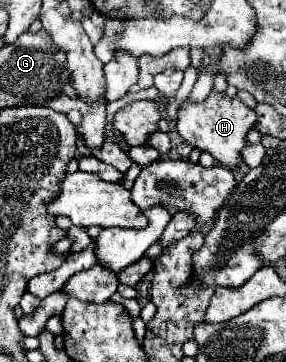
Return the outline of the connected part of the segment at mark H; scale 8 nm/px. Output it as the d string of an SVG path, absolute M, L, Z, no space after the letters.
M211 93L201 103L191 103L191 101L183 103L183 107L179 111L179 119L177 119L177 131L191 147L209 153L219 165L235 169L235 167L245 165L241 151L247 145L245 137L247 137L249 129L255 127L253 125L255 121L257 121L255 111L245 107L237 97L229 99L227 95Z

